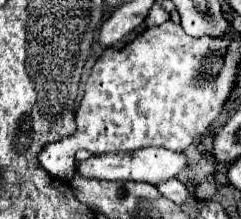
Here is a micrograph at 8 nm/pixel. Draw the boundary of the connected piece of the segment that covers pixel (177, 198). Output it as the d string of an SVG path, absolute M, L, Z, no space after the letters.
M168 179L162 183L156 183L156 189L160 191L160 195L164 195L166 199L170 199L174 203L184 203L188 199L188 191L186 191L184 183L180 183L178 179Z

